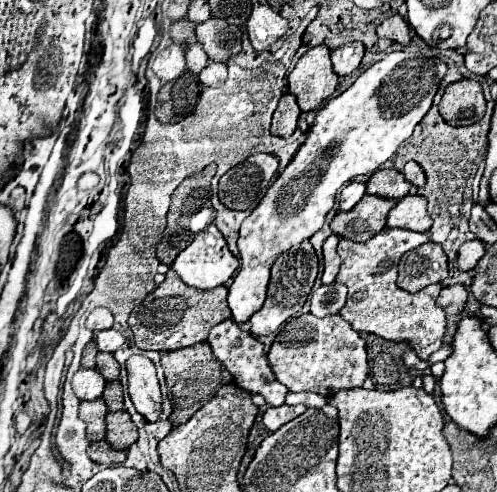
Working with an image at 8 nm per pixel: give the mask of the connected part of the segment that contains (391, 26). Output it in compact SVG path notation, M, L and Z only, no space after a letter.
M391 16L387 20L383 20L379 26L377 26L377 34L381 38L389 38L393 42L399 42L403 46L407 46L411 42L411 34L409 34L409 24L399 16Z

